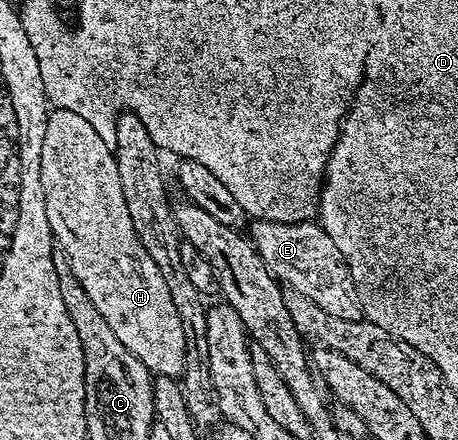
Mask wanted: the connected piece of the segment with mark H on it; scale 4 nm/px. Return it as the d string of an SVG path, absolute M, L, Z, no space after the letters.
M61 114L53 117L45 128L41 144L41 186L45 192L45 212L48 214L53 241L58 245L70 269L84 286L100 311L101 317L112 329L112 334L124 343L129 352L140 358L155 377L181 377L187 369L185 334L186 326L180 318L180 308L173 301L165 278L144 245L140 231L134 226L132 214L120 183L115 151L80 114Z

